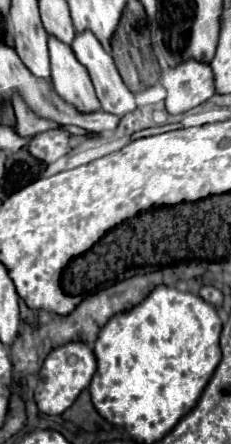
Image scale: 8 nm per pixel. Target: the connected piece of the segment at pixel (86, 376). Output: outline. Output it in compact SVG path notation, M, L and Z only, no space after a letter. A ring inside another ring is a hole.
M66 343L62 347L54 349L46 357L46 361L40 369L38 379L42 379L42 387L38 387L38 391L34 395L38 409L46 415L64 413L76 401L80 391L90 385L94 373L96 373L96 357L94 357L94 353L88 345L84 345L84 343Z

